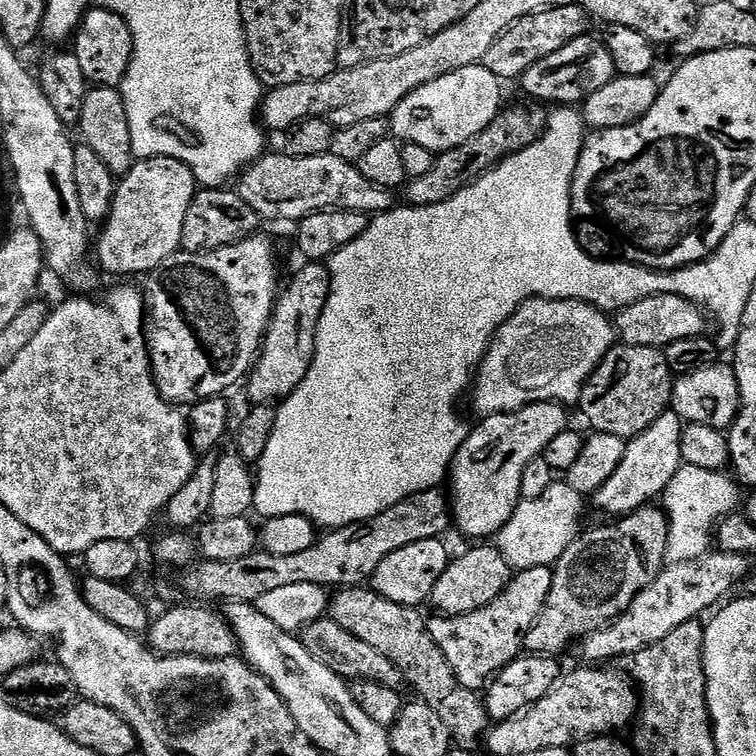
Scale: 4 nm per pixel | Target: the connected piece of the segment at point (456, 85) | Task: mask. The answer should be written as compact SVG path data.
M483 63L454 70L454 74L446 74L434 82L426 82L426 86L418 86L414 94L402 98L399 106L390 113L391 135L404 144L426 146L426 150L434 154L462 146L462 142L470 142L470 138L482 134L482 130L486 130L486 126L490 126L490 122L494 122L500 115L500 88L502 81L489 68L484 67Z

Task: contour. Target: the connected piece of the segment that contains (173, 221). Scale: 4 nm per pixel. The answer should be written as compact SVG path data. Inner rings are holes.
M155 156L149 160L136 160L133 167L116 185L116 197L108 219L103 221L104 233L100 236L100 260L98 264L105 273L113 272L120 278L136 278L139 272L152 274L182 248L182 226L186 226L186 210L190 210L190 202L196 197L198 185L192 167L181 160Z

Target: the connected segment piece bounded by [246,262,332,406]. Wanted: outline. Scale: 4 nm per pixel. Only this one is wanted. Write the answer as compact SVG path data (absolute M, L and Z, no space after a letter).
M308 262L303 265L305 268L300 268L296 272L296 277L289 282L288 285L283 285L282 291L279 293L276 301L276 307L272 309L272 320L268 323L268 330L264 334L264 343L260 345L260 351L257 355L255 364L252 365L252 371L247 377L246 385L248 384L248 396L253 405L275 405L277 402L283 402L288 399L290 394L294 394L294 390L298 390L298 386L302 386L302 382L306 378L306 374L310 370L312 365L312 359L314 358L314 350L316 349L316 331L318 330L318 322L322 318L322 310L326 310L326 302L328 301L328 295L330 294L330 282L332 281L332 275L328 273L327 263L324 262Z

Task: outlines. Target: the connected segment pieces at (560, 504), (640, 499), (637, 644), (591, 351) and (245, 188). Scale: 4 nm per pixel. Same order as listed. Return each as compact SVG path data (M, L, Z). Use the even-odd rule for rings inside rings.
M553 482L539 498L521 500L510 514L510 522L494 537L494 546L506 558L513 570L534 566L552 568L566 554L568 547L576 541L582 531L580 519L584 516L585 497L567 482Z
M666 411L660 415L658 422L654 422L654 426L650 426L642 434L633 436L627 441L625 456L621 460L621 464L614 470L614 474L610 475L609 480L595 492L594 501L598 507L604 512L609 512L609 517L619 518L628 515L629 512L636 512L638 509L651 505L655 498L663 497L664 491L667 490L668 484L674 478L674 474L680 469L682 463L682 434L684 433L686 424L680 419L678 413L674 411Z
M719 550L709 551L708 555L697 560L687 560L681 564L669 563L618 619L583 637L578 649L588 659L585 661L589 665L596 666L601 662L608 662L604 660L633 656L644 648L654 646L654 642L662 642L666 634L674 634L678 626L703 617L707 608L715 609L725 597L732 594L727 592L734 591L739 584L741 587L750 572L748 563L750 560L747 556Z
M527 300L490 342L470 388L472 408L483 418L542 402L579 405L584 384L617 340L613 321L594 304L585 300Z
M265 154L240 173L238 191L260 217L294 222L328 209L379 214L392 211L398 204L392 197L393 189L374 186L356 164L331 154L314 158Z

